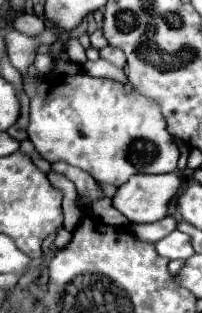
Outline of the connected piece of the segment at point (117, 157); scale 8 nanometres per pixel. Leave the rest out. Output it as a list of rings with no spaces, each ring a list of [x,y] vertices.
[[[58,61],[54,69],[40,77],[34,65],[30,65],[28,75],[34,77],[36,95],[30,99],[30,121],[28,121],[28,139],[34,143],[36,151],[48,163],[64,161],[68,165],[80,167],[90,173],[98,183],[110,183],[114,187],[124,185],[136,173],[172,173],[178,165],[178,145],[176,139],[168,133],[164,115],[160,113],[160,105],[150,97],[144,97],[136,89],[126,87],[126,83],[112,81],[112,79],[98,79],[90,77],[82,65],[72,61]]]

